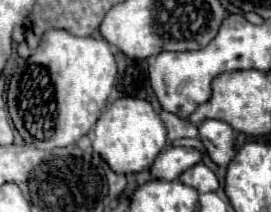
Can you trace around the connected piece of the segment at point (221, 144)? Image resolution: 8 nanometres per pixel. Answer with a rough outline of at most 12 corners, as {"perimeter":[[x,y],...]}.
{"perimeter":[[216,119],[200,125],[210,159],[226,167],[236,155],[234,129]]}

